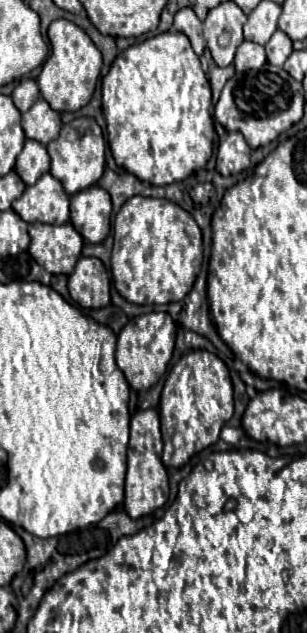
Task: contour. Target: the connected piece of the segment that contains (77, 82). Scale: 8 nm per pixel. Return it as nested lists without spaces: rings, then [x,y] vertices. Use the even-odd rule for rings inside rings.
[[[56,19],[54,23],[50,23],[48,39],[52,45],[52,53],[42,65],[38,77],[40,93],[50,103],[50,107],[54,107],[54,111],[58,113],[78,111],[92,99],[102,67],[102,53],[86,35],[86,31],[68,19]]]

